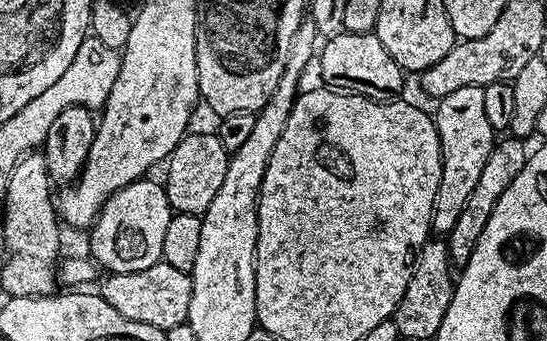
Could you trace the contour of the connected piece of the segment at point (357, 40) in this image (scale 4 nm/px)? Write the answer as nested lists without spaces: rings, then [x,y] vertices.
[[[338,33],[322,42],[317,53],[319,73],[323,76],[322,84],[336,91],[356,93],[374,101],[393,101],[400,96],[403,89],[405,71],[385,51],[381,39],[373,33]]]

